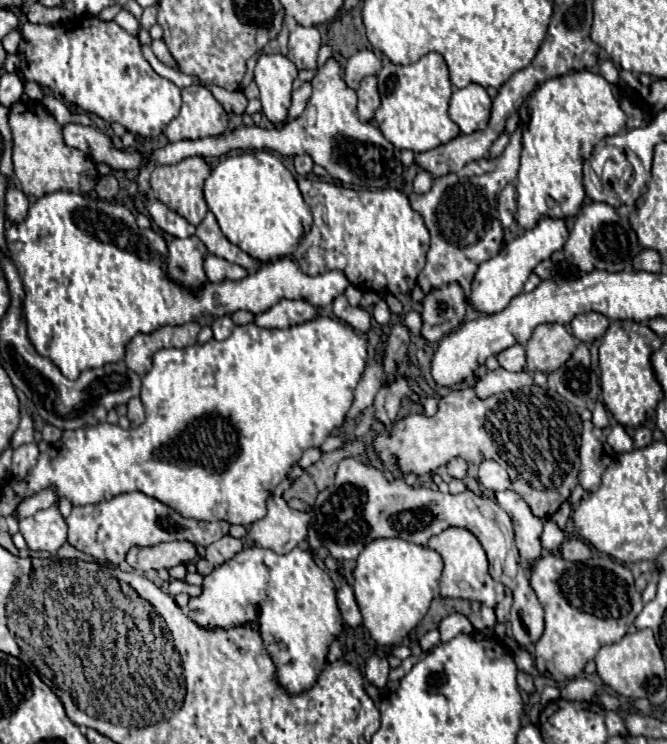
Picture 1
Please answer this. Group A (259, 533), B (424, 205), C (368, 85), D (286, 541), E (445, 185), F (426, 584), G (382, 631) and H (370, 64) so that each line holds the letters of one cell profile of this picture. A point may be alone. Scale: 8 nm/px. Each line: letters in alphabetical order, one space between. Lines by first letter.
A D
B E
C
F G
H

